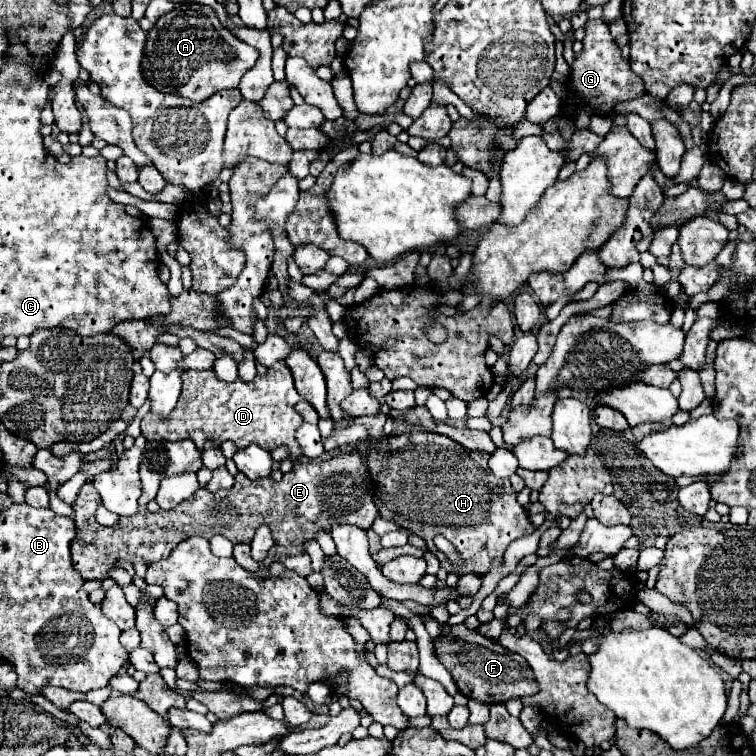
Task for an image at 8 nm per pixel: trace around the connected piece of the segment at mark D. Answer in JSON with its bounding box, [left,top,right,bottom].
[142,364,302,460]

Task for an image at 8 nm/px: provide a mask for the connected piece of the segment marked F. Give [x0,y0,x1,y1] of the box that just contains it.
[434,624,538,704]

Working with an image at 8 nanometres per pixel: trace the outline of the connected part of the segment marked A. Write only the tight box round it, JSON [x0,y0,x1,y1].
[142,2,258,104]

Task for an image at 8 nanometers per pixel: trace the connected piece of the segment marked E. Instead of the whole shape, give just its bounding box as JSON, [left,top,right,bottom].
[70,452,380,580]

